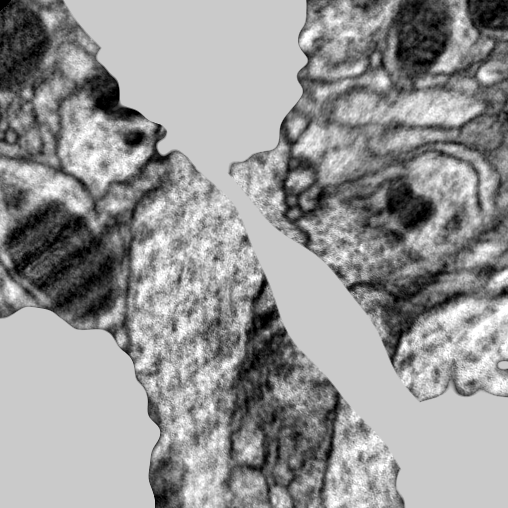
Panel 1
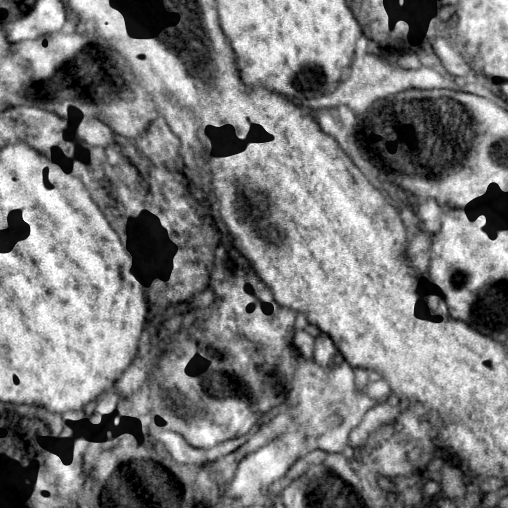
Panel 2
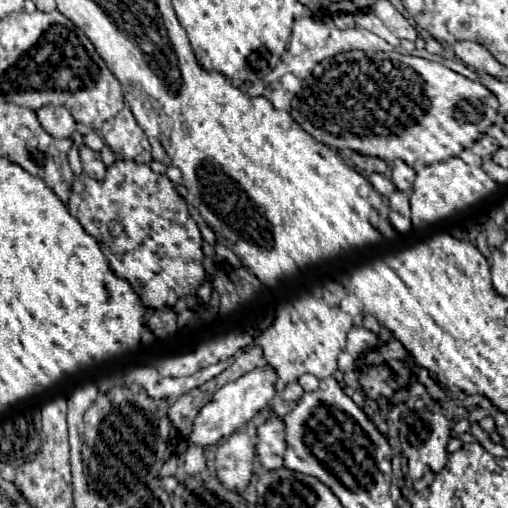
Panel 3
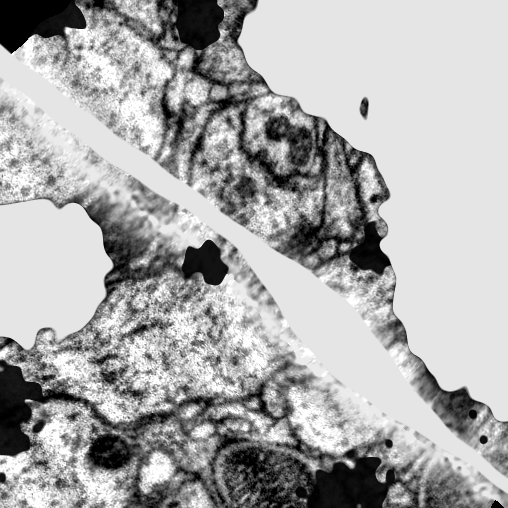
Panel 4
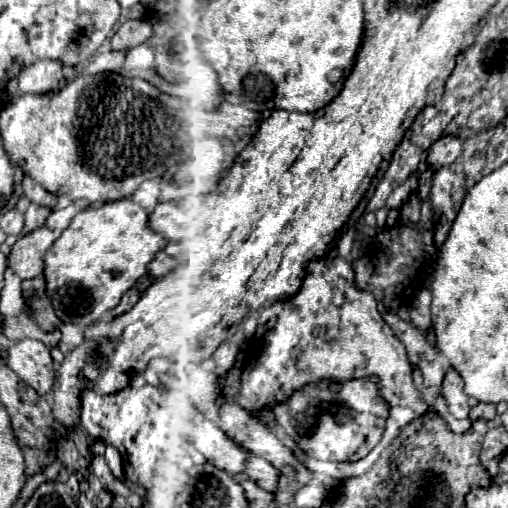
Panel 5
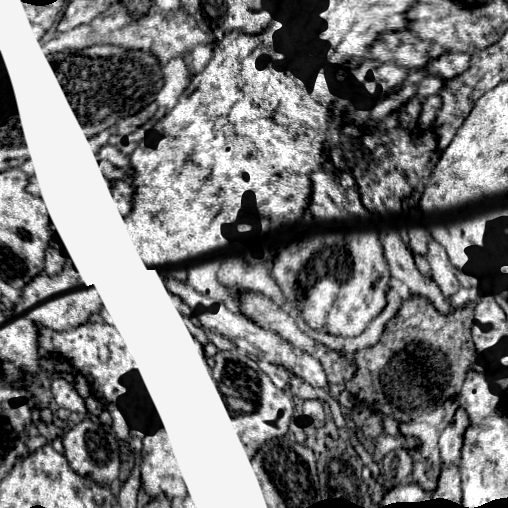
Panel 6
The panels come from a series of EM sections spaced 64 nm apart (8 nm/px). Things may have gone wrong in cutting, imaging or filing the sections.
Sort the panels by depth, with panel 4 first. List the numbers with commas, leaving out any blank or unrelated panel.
4, 5, 6, 1, 2, 3

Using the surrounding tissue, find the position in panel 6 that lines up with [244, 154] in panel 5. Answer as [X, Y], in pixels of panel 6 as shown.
[201, 77]

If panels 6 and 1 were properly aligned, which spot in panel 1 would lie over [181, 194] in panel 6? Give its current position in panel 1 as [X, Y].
[196, 213]

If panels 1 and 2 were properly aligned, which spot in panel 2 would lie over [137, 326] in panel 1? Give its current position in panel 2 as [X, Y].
[323, 145]

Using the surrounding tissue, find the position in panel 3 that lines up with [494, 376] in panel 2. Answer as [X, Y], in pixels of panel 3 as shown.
[471, 289]

